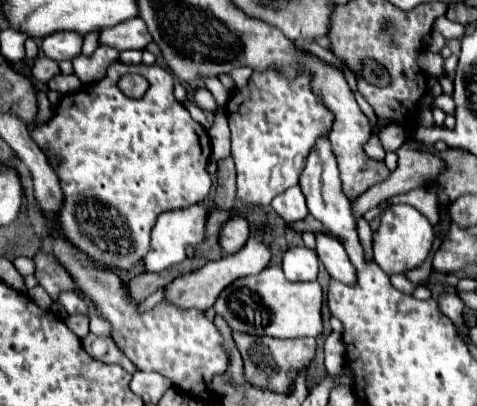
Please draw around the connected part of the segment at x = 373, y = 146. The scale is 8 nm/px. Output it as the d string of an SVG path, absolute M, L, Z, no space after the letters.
M373 135L371 139L369 139L369 143L365 145L365 153L371 157L371 159L377 159L377 161L383 161L383 157L385 157L385 149L383 149L383 145L381 145L381 141L377 135Z

